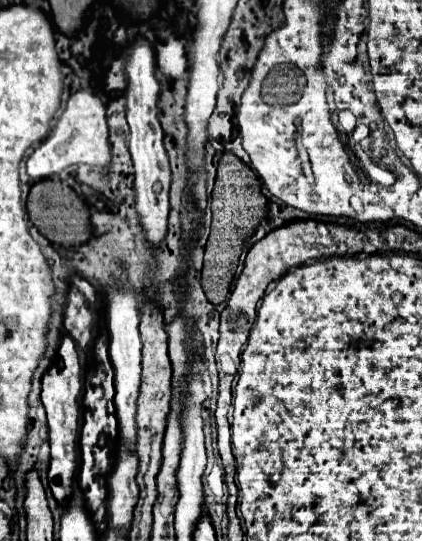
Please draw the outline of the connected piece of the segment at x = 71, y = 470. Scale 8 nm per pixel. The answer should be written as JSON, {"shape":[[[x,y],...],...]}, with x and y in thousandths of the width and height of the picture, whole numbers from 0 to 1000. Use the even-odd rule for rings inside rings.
{"shape":[[[164,619],[145,623],[135,656],[121,678],[107,686],[102,701],[102,726],[97,741],[111,760],[116,782],[116,823],[121,823],[121,848],[116,848],[116,900],[140,930],[154,930],[173,911],[178,893],[178,867],[182,867],[182,808],[187,808],[187,763],[192,763],[192,671],[182,638]]]}

